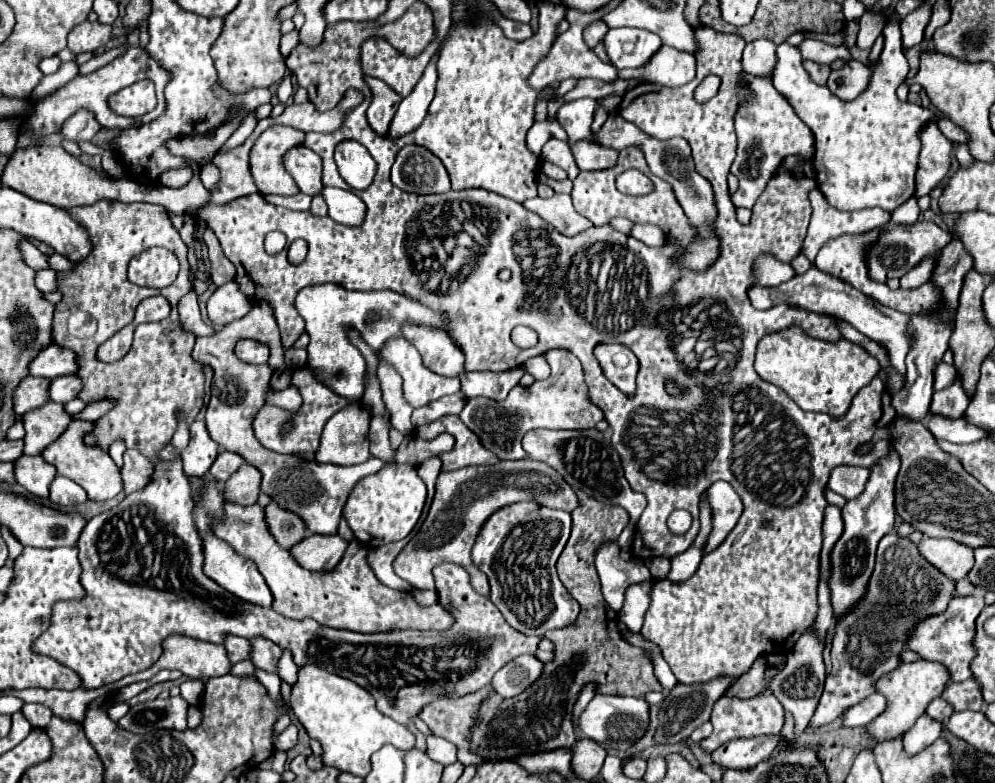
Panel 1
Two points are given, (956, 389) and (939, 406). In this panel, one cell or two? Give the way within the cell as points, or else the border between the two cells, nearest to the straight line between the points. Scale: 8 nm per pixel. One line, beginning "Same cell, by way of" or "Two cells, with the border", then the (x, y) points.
Same cell, by way of (941, 397)

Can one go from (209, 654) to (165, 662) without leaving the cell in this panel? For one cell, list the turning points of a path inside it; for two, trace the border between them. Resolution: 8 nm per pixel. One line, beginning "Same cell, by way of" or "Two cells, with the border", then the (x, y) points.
Same cell, by way of (195, 654)

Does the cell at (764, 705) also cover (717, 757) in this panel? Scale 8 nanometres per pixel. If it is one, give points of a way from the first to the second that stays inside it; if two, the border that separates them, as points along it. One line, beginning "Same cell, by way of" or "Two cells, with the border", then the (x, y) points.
Two cells, with the border (709, 754), (712, 751), (718, 750), (720, 745), (732, 739), (752, 738), (760, 735), (780, 737)

